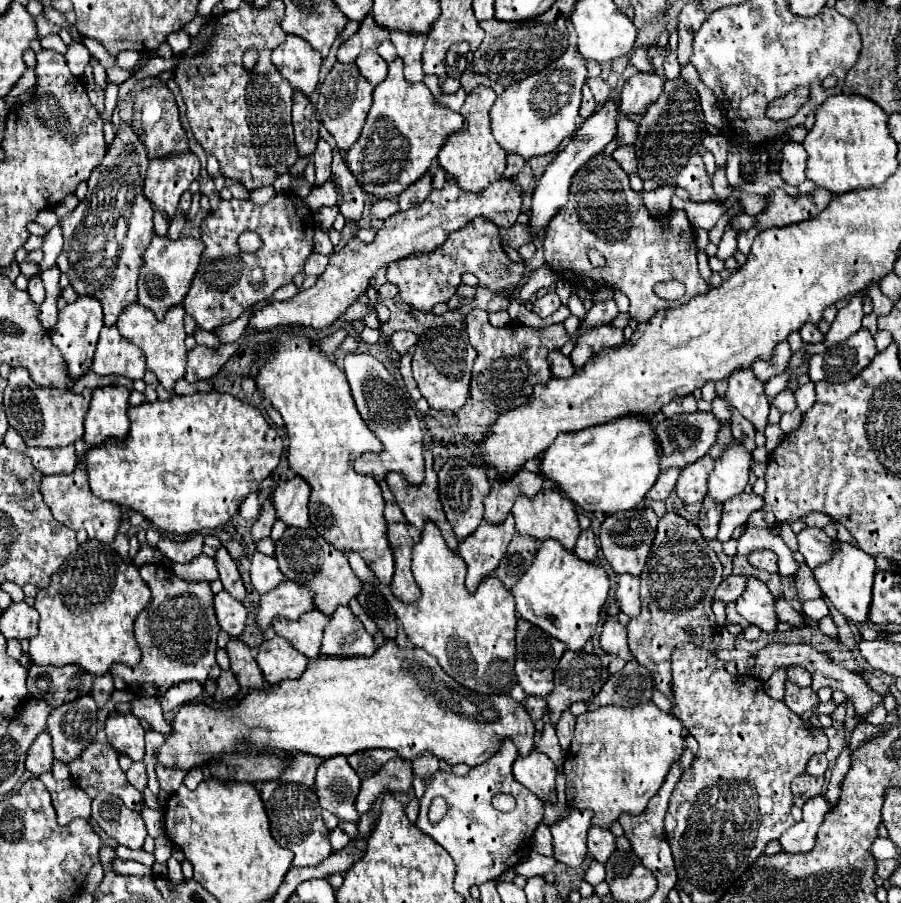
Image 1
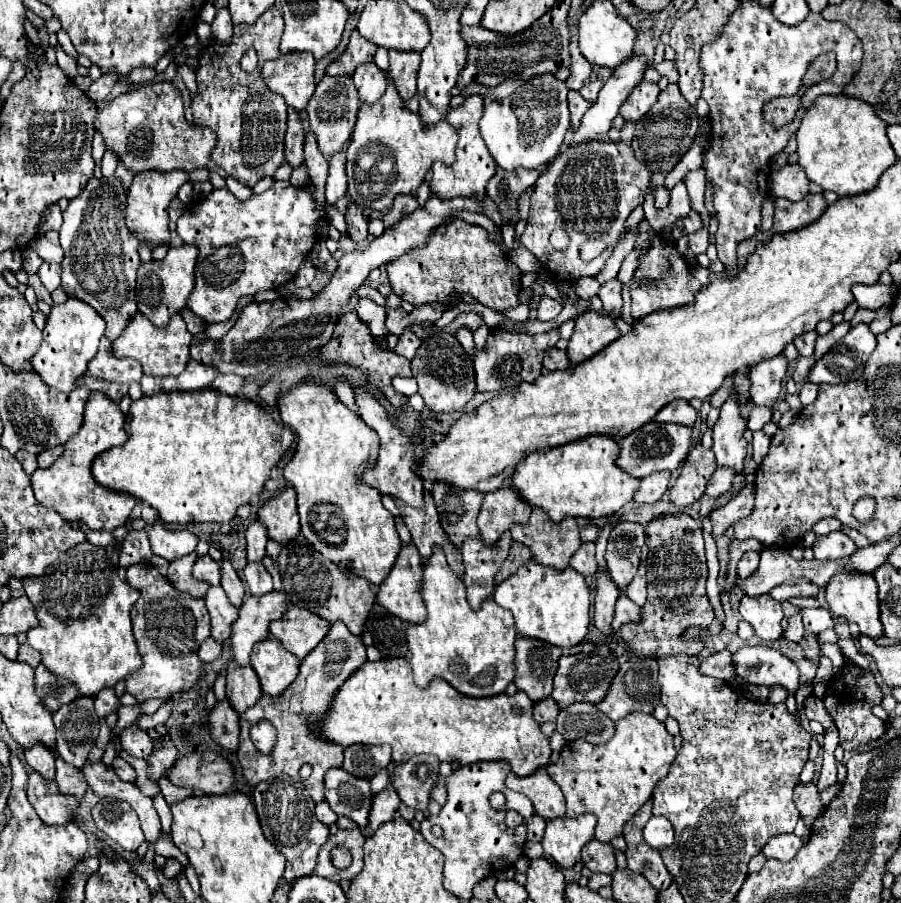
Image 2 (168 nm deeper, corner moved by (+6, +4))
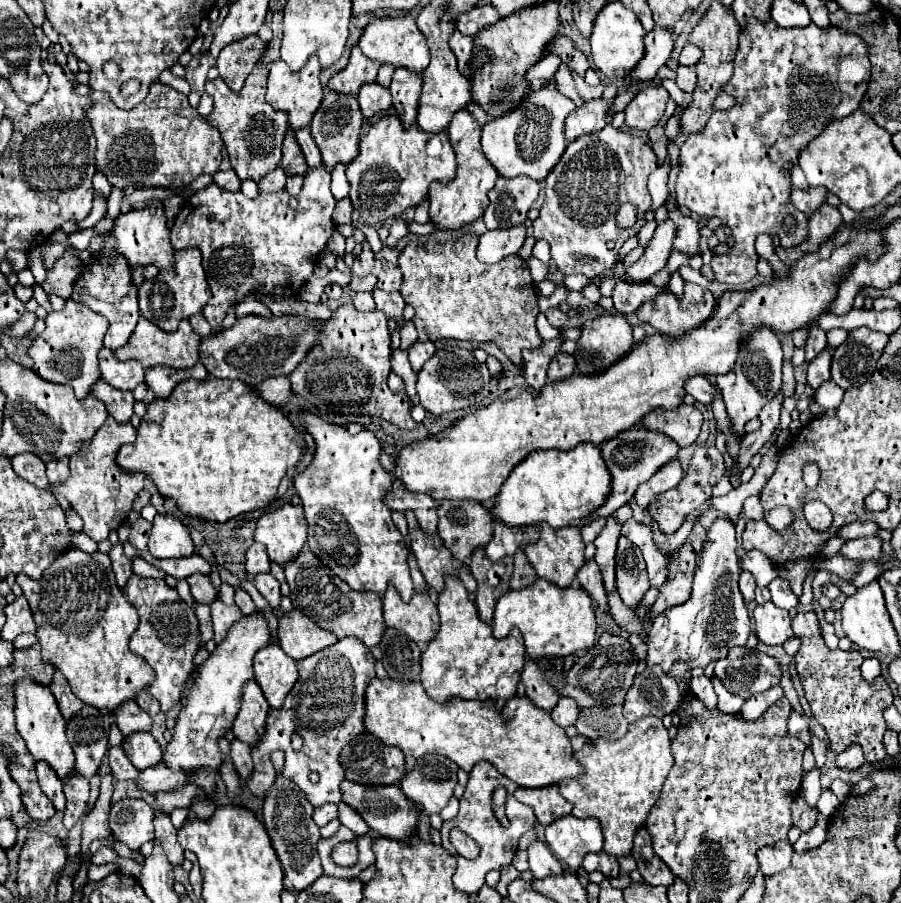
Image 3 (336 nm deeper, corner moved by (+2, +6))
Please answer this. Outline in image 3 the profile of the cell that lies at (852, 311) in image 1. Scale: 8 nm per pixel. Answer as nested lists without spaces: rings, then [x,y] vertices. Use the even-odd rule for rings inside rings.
[[[827,346],[819,356],[815,356],[811,362],[809,362],[809,368],[807,368],[807,382],[809,386],[815,390],[821,382],[829,380],[831,374],[829,374],[829,368],[831,368],[831,346]]]

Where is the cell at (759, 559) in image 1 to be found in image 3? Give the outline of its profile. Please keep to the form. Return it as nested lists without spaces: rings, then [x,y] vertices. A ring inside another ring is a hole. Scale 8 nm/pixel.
[[[741,572],[741,576],[739,576],[739,588],[741,588],[741,594],[743,594],[745,602],[753,600],[753,592],[757,588],[755,576],[751,572]]]

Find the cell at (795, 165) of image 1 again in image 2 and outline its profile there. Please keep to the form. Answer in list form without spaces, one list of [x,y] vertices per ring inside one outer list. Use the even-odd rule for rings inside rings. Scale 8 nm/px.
[[[787,164],[781,172],[769,176],[769,190],[777,198],[803,200],[809,194],[809,180],[799,166]]]

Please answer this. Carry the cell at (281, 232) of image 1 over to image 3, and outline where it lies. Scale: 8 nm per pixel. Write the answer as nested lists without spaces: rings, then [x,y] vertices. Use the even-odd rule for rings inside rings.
[[[317,168],[305,174],[305,184],[299,196],[291,196],[287,190],[279,190],[279,192],[263,192],[257,198],[247,198],[243,196],[243,192],[227,192],[217,184],[211,184],[183,202],[171,228],[171,242],[175,250],[185,248],[187,244],[197,246],[203,254],[203,268],[213,294],[213,298],[203,308],[203,316],[207,318],[213,330],[221,328],[227,310],[233,308],[235,294],[251,294],[251,292],[293,294],[291,290],[301,290],[305,280],[311,276],[313,266],[317,264],[319,252],[325,248],[327,240],[335,230],[331,218],[335,198],[329,190],[329,182],[331,182],[329,172],[325,168]]]

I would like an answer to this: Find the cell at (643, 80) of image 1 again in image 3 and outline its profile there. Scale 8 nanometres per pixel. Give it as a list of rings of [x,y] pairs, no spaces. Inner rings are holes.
[[[647,86],[645,90],[637,92],[625,108],[627,126],[639,130],[651,130],[657,126],[663,118],[667,98],[669,92],[663,86]]]

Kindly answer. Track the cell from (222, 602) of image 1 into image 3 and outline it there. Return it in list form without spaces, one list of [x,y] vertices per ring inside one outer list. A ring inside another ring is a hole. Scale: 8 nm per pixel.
[[[215,598],[211,602],[211,616],[213,616],[213,632],[215,632],[213,640],[221,644],[229,626],[241,618],[241,610],[237,606],[227,606],[219,598]]]

